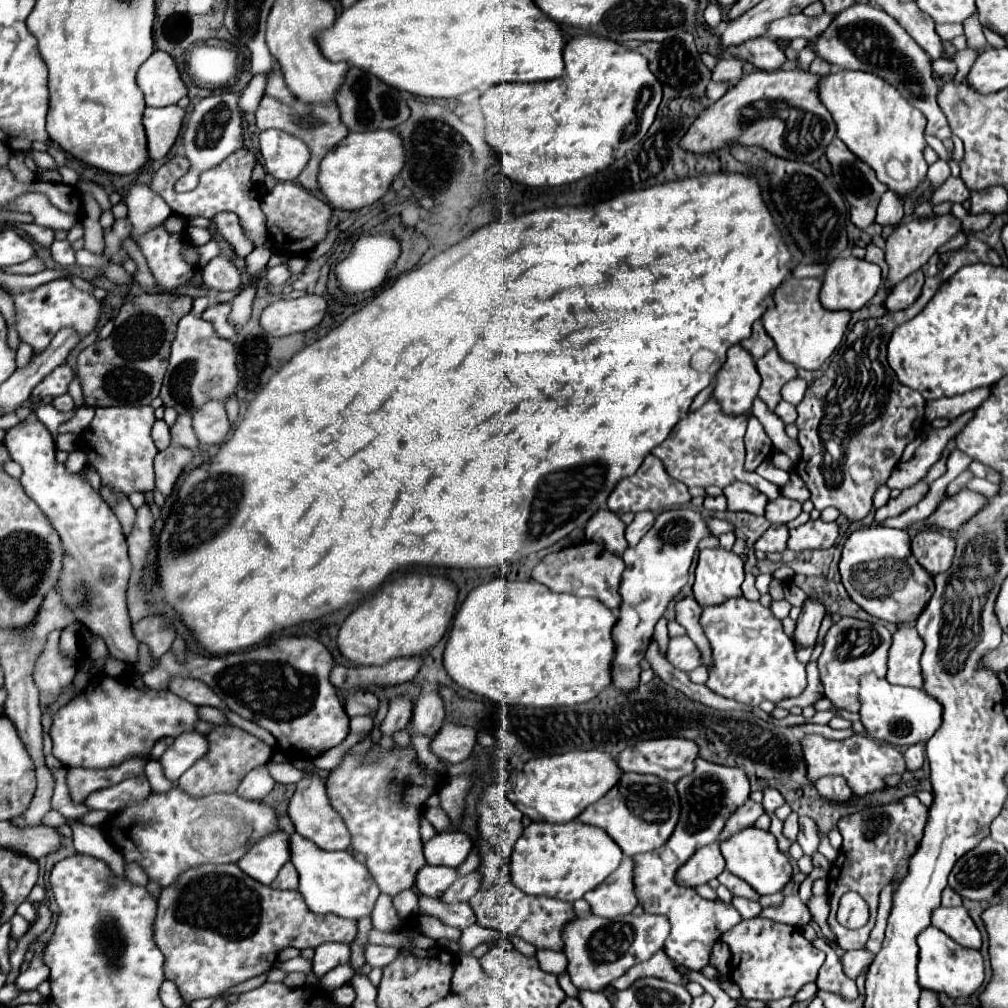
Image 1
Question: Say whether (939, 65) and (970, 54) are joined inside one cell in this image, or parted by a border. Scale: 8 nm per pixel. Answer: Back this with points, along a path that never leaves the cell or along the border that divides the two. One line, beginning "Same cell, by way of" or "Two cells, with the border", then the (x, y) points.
Two cells, with the border (949, 59), (954, 64), (956, 64), (958, 68), (957, 75), (955, 76), (953, 82)

